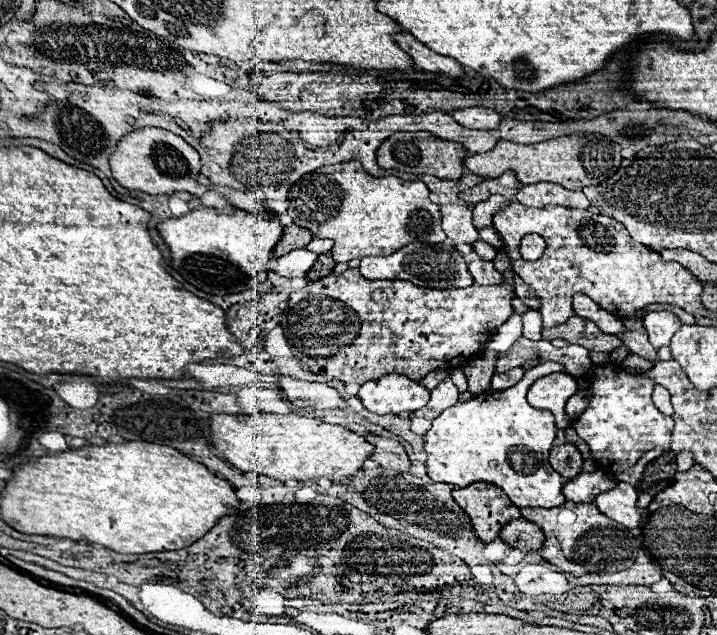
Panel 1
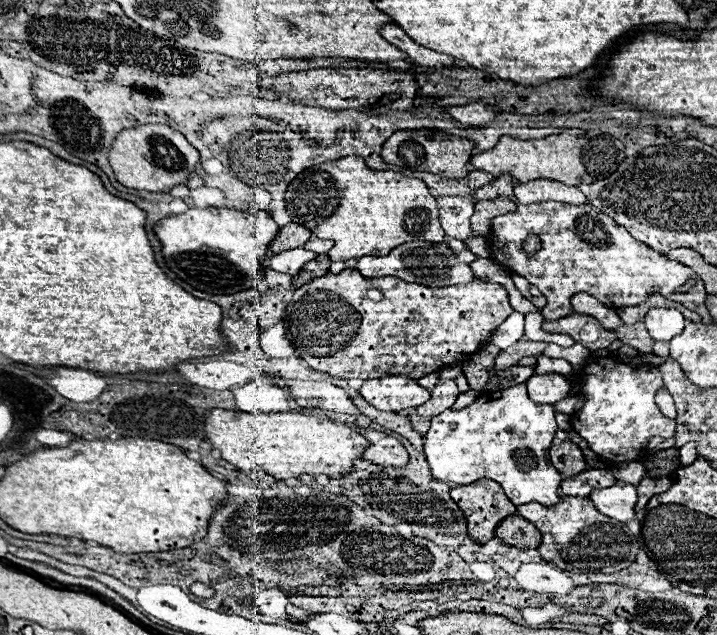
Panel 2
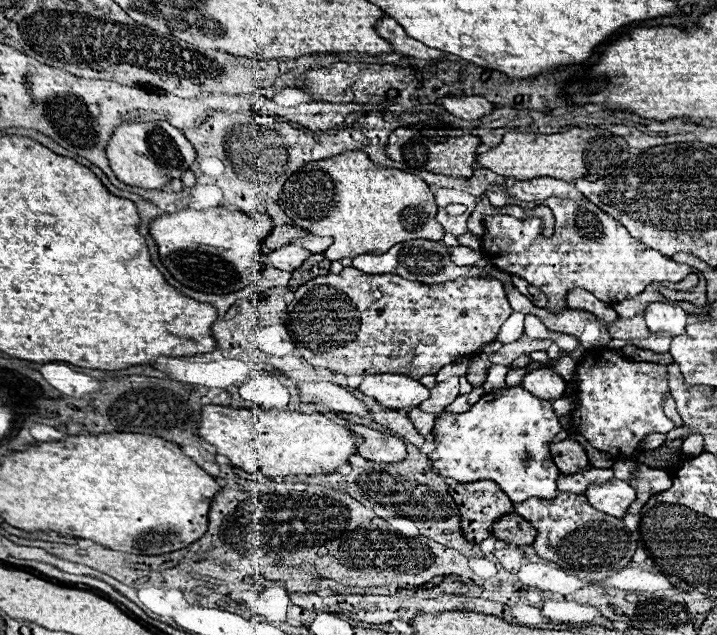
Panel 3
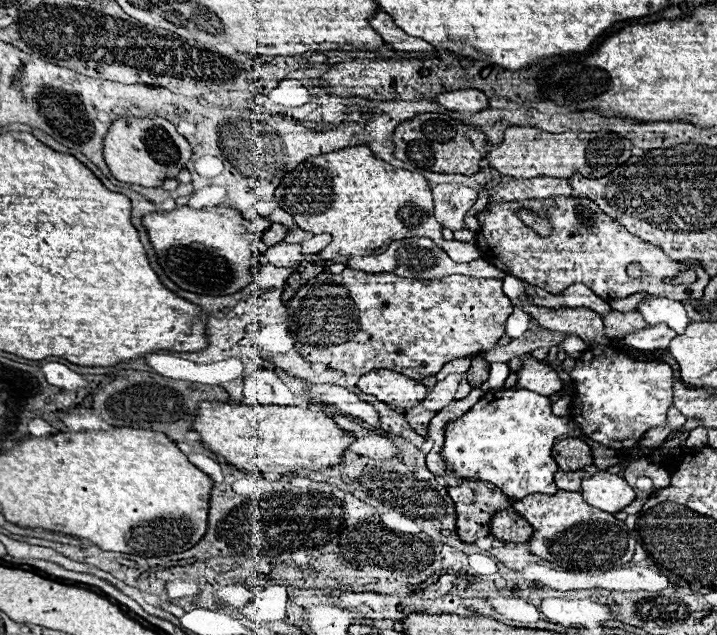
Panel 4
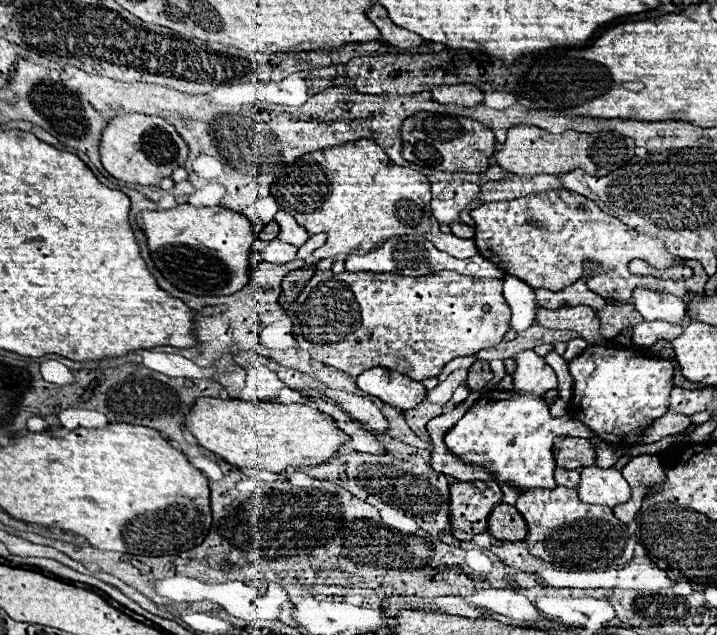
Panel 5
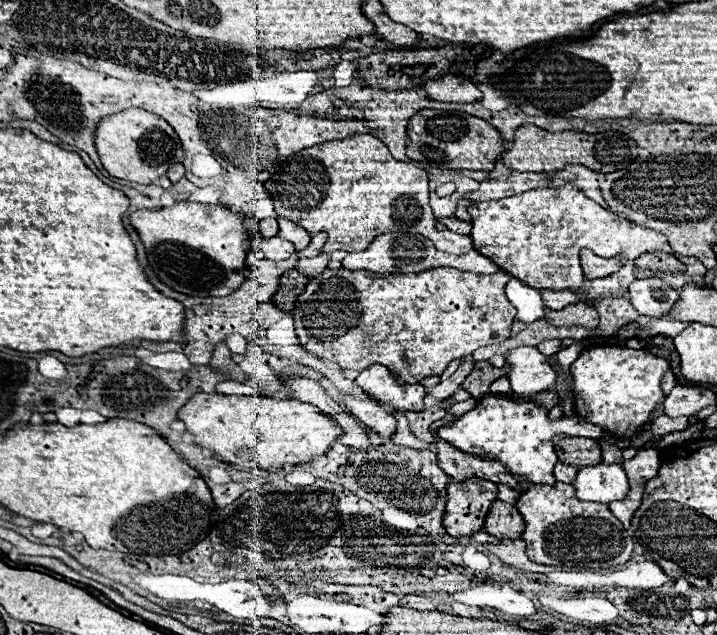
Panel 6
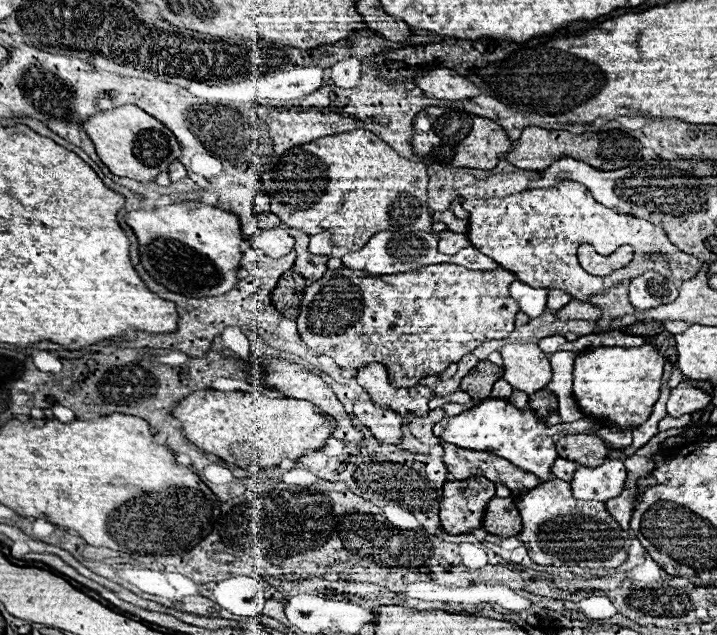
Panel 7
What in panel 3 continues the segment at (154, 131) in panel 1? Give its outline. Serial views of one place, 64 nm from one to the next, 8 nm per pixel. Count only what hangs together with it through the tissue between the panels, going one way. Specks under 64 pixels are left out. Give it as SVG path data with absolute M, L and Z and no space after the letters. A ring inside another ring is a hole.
M160 120L118 126L108 142L106 154L110 168L120 182L144 190L166 190L174 178L182 178L182 172L196 162L196 150L184 134L172 124Z

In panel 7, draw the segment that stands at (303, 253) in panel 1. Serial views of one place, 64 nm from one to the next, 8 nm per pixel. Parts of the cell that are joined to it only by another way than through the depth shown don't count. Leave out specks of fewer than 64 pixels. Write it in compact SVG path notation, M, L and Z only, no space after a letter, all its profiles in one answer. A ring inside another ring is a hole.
M284 226L266 230L266 232L258 232L254 238L250 238L250 242L252 242L252 246L264 250L264 254L270 258L286 256L294 248L294 238L288 236Z

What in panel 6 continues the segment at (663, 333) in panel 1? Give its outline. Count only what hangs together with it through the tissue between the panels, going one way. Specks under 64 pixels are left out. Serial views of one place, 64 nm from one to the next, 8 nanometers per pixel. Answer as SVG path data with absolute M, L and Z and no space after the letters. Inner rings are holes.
M660 278L634 280L634 284L630 284L630 302L642 316L648 318L668 316L678 298L678 292L666 286Z

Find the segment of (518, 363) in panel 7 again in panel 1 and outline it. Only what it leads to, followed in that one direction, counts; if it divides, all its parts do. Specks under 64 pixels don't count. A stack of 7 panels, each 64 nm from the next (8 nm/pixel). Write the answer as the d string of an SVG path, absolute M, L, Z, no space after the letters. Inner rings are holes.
M554 372L550 376L544 376L542 380L536 380L530 386L528 404L552 412L556 418L556 426L564 430L570 424L570 418L564 412L564 404L576 392L578 392L578 384L570 374Z

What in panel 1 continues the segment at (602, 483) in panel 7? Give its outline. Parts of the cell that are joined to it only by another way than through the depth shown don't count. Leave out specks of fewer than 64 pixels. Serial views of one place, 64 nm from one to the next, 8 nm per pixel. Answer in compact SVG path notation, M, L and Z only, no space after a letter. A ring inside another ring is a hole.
M618 482L612 492L604 492L602 496L598 496L598 500L594 500L594 504L604 516L630 530L640 526L642 514L638 508L638 494L632 484Z

